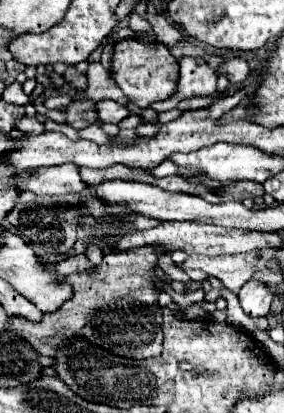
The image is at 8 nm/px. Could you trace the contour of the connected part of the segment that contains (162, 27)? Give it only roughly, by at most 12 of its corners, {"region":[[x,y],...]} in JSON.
{"region":[[150,16],[158,42],[174,46],[184,34],[164,16]]}

